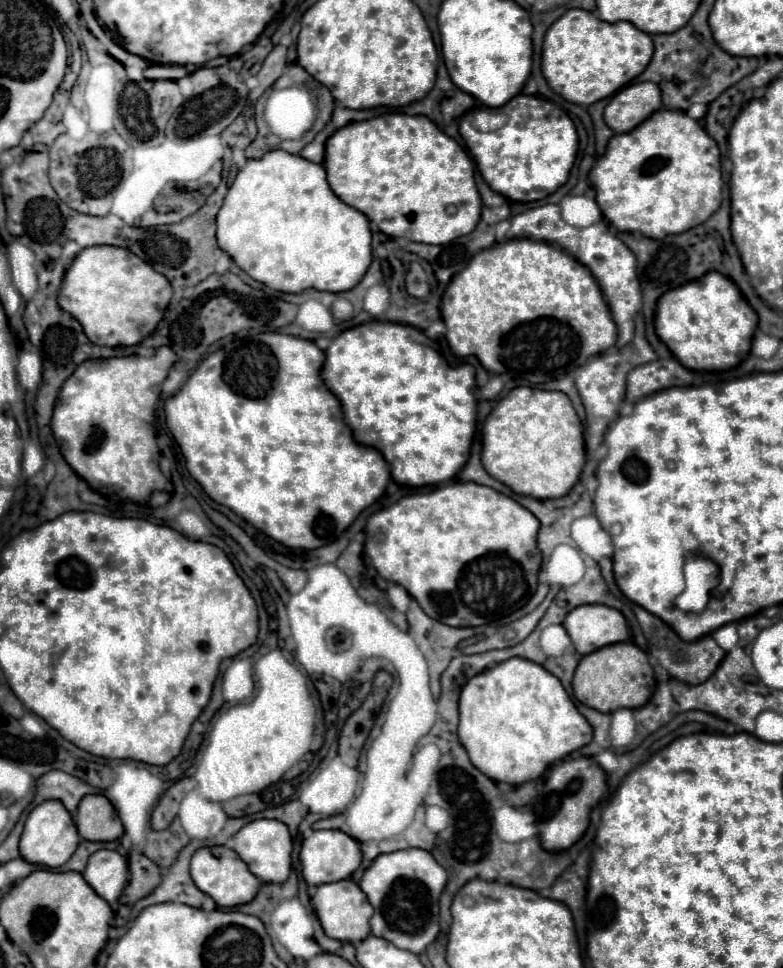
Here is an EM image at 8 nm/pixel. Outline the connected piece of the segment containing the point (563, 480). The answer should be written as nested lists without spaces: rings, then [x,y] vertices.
[[[513,388],[495,404],[483,426],[483,466],[513,492],[539,500],[565,496],[585,464],[581,420],[563,392]]]

